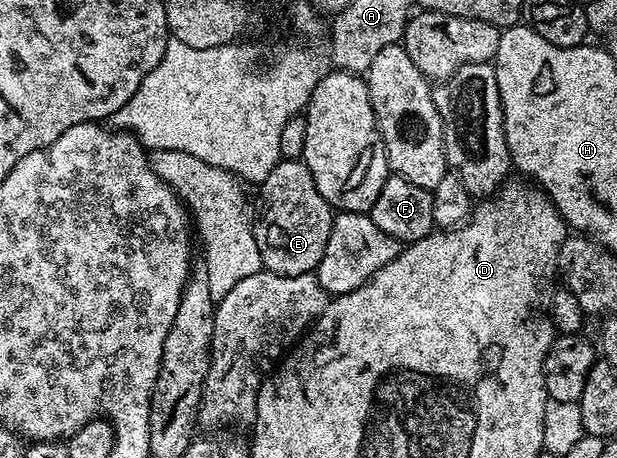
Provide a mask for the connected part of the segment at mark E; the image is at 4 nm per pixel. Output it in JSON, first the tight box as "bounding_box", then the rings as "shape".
{"bounding_box":[252,160,334,276],"shape":[[[282,160],[270,172],[270,176],[266,176],[266,180],[259,183],[258,190],[260,195],[254,198],[252,231],[254,240],[258,240],[258,252],[262,256],[263,269],[278,276],[302,276],[313,273],[316,265],[322,260],[322,252],[326,252],[326,240],[330,240],[334,211],[322,196],[322,192],[318,192],[314,176],[310,176],[310,168],[302,160]]]}

